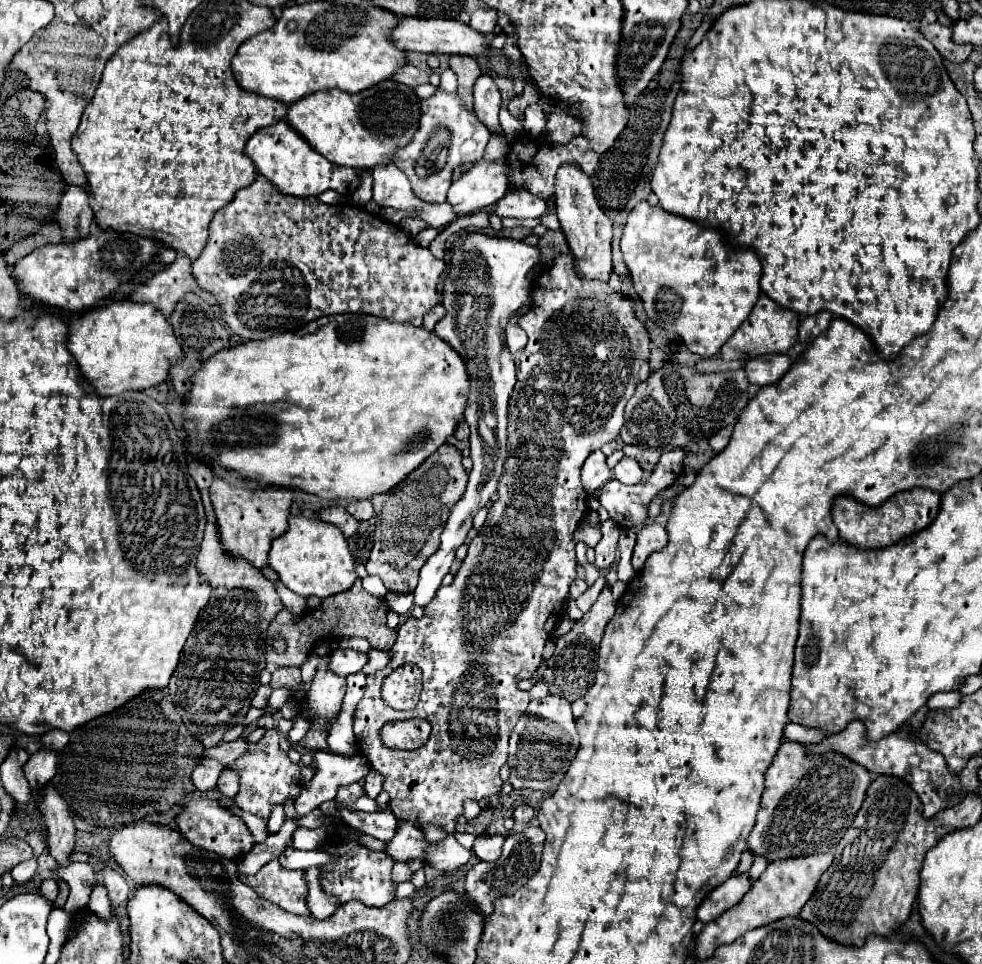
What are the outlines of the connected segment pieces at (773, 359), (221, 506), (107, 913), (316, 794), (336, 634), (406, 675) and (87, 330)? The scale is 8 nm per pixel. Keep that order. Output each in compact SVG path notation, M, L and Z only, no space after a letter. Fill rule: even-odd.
M763 354L745 364L745 372L751 384L769 386L781 380L791 368L791 358L787 354Z
M213 478L211 504L215 512L217 534L231 556L239 556L255 568L267 566L271 540L289 530L287 518L293 502L293 490L283 488L233 488L223 478Z
M95 886L91 900L89 900L89 910L93 910L103 922L111 922L111 902L107 898L107 890L103 886Z
M313 752L313 756L317 760L315 776L303 786L303 792L295 800L299 816L309 814L327 800L333 800L339 786L361 782L369 772L369 760L365 760L365 756L343 758L329 752Z
M357 580L353 584L353 588L349 588L347 592L325 598L319 610L309 610L303 618L297 618L287 608L283 608L283 612L277 616L277 620L267 630L267 640L269 640L267 670L275 672L277 668L285 668L285 666L301 666L307 660L307 656L311 654L317 640L337 640L343 636L359 636L359 638L365 638L373 648L391 650L397 634L395 634L395 630L389 630L385 626L387 612L389 610L385 606L385 602L381 598L375 598L369 592L365 592L361 586L361 580ZM277 634L287 640L287 650L283 654L277 654L271 648L271 642Z
M405 664L383 682L383 700L397 710L411 710L413 706L417 706L419 694L421 670L417 666Z
M129 300L109 302L87 310L69 324L67 348L85 380L99 396L117 396L127 390L147 390L167 380L169 366L181 358L181 346L165 316L153 304Z

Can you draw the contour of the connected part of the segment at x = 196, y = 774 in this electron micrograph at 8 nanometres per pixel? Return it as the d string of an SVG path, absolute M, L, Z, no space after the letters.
M205 758L205 760L201 760L201 764L193 770L193 784L197 786L199 792L209 792L209 790L215 788L221 770L223 770L223 766L221 766L217 760Z

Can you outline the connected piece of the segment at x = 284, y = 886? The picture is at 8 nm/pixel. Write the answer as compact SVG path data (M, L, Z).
M269 862L255 876L239 878L271 904L277 904L279 908L299 916L311 916L305 904L307 888L301 870L285 870L279 866L279 862Z

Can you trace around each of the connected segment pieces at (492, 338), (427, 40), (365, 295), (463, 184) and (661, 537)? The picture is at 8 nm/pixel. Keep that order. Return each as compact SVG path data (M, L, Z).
M465 234L461 236L453 248L451 248L451 258L453 258L453 266L447 268L447 280L445 280L445 290L443 290L443 300L441 304L447 310L447 316L437 322L437 326L433 328L433 332L437 336L441 336L441 340L449 342L451 348L465 360L467 372L469 372L469 382L471 382L471 392L469 392L469 400L467 400L467 408L465 408L465 422L469 424L469 450L471 450L471 460L473 460L473 470L469 472L469 484L467 490L463 494L463 498L453 506L449 520L445 524L445 530L441 534L441 546L439 550L425 562L425 566L421 568L421 576L419 576L419 584L413 590L415 596L415 606L427 606L433 596L437 594L441 580L445 578L445 574L449 574L451 562L455 560L455 550L465 542L467 532L473 526L473 516L479 512L479 508L485 506L485 502L491 498L491 494L497 490L497 480L503 472L503 462L507 458L507 404L515 386L515 364L513 364L513 356L507 348L505 342L505 326L509 322L509 316L525 306L531 304L531 296L529 296L529 288L531 284L527 282L527 274L529 270L539 262L541 258L541 250L539 246L529 246L523 240L511 240L511 238L491 238L485 234Z
M401 16L397 26L391 32L391 40L397 48L401 48L403 52L423 52L423 54L461 54L461 56L473 56L477 58L485 46L485 36L475 32L473 28L469 28L467 24L459 22L459 20L445 20L445 18L433 18L433 20L425 20L425 18L415 18L415 16Z
M257 176L257 180L243 188L241 192L235 194L235 198L221 208L213 220L211 220L211 228L209 228L209 240L207 246L203 248L201 256L193 262L193 278L197 280L197 286L209 294L213 294L217 298L217 304L221 306L221 314L223 320L227 322L227 326L243 340L263 340L263 338L271 338L275 334L285 334L285 332L293 332L299 330L301 326L321 318L321 316L331 316L331 314L345 314L345 312L357 312L357 314L371 314L371 316L379 316L385 320L393 320L393 322L409 322L413 326L421 326L423 324L423 316L435 306L439 304L439 292L437 292L437 284L441 274L445 272L445 260L435 258L427 248L421 248L419 244L415 244L407 234L403 234L397 226L387 224L385 220L381 220L379 216L363 210L363 208L355 208L355 206L331 206L331 204L323 204L317 198L295 198L295 196L285 196L279 194L263 176Z
M479 160L449 188L447 202L453 206L453 212L457 212L457 216L465 216L497 204L497 200L507 192L509 180L505 172L507 168L503 160Z
M647 522L645 528L641 528L637 532L637 544L635 544L631 559L633 570L639 572L643 568L643 564L645 564L645 560L655 550L661 550L665 544L667 544L667 530L661 524Z

